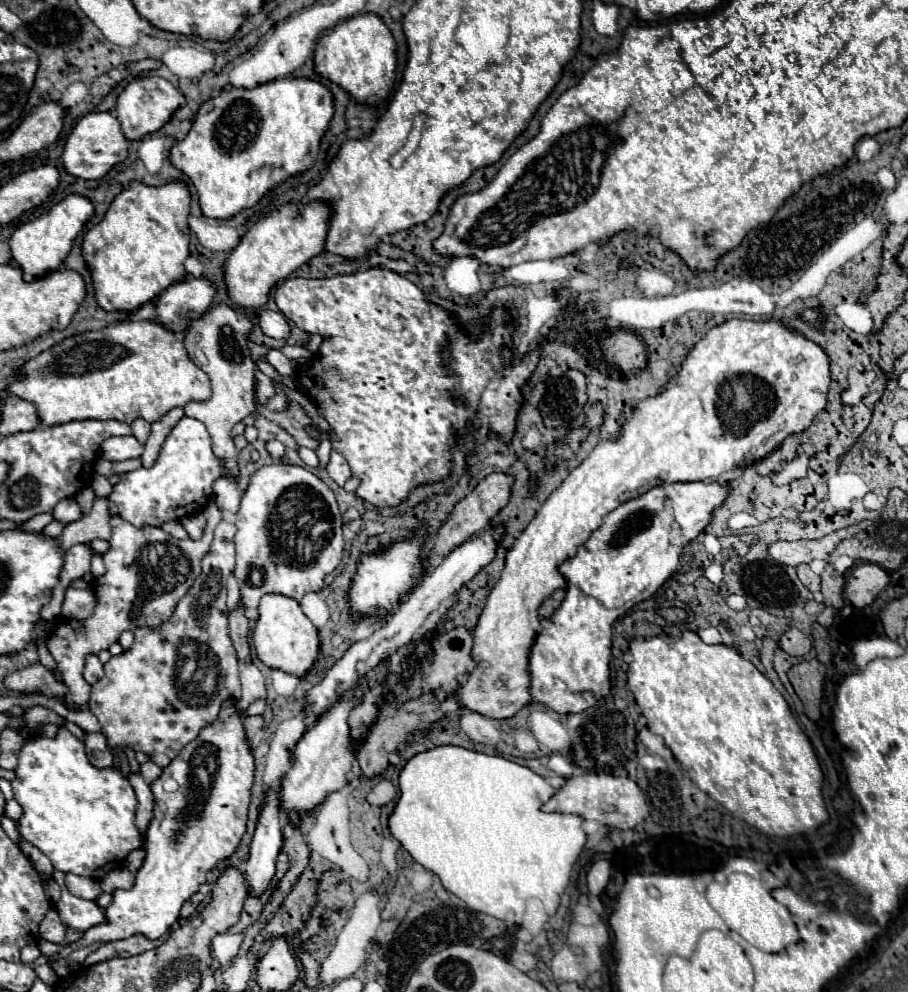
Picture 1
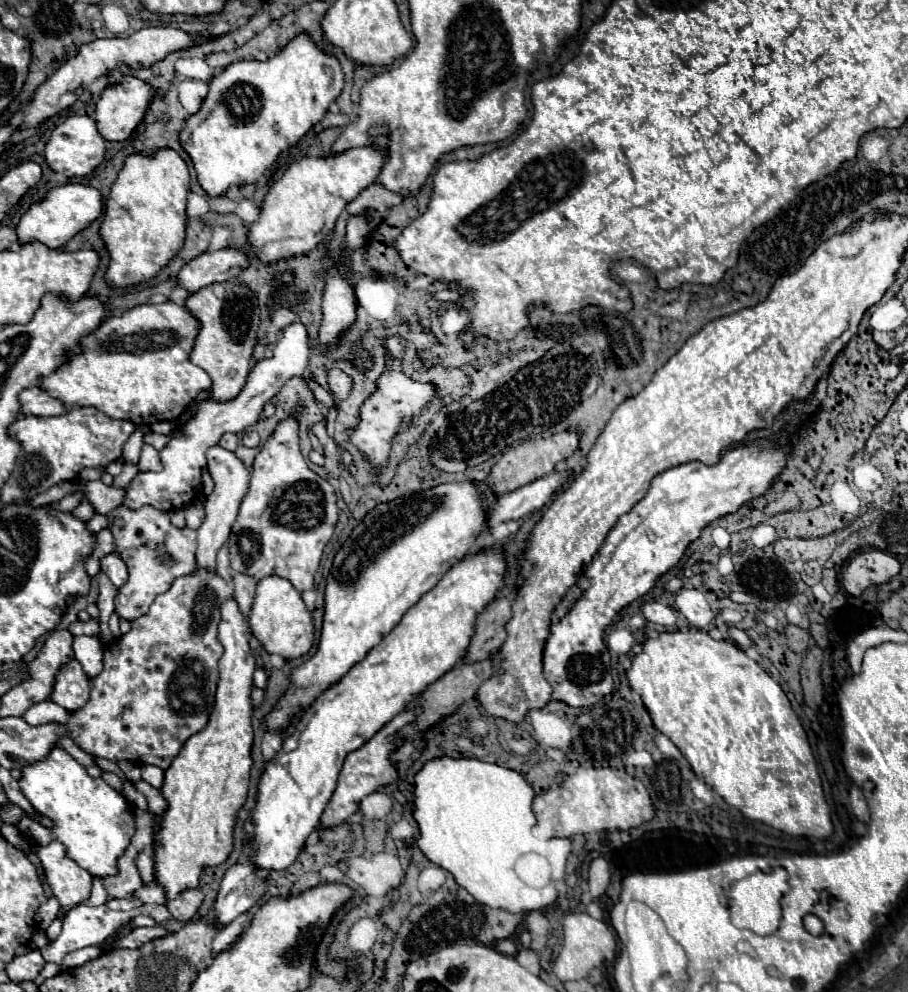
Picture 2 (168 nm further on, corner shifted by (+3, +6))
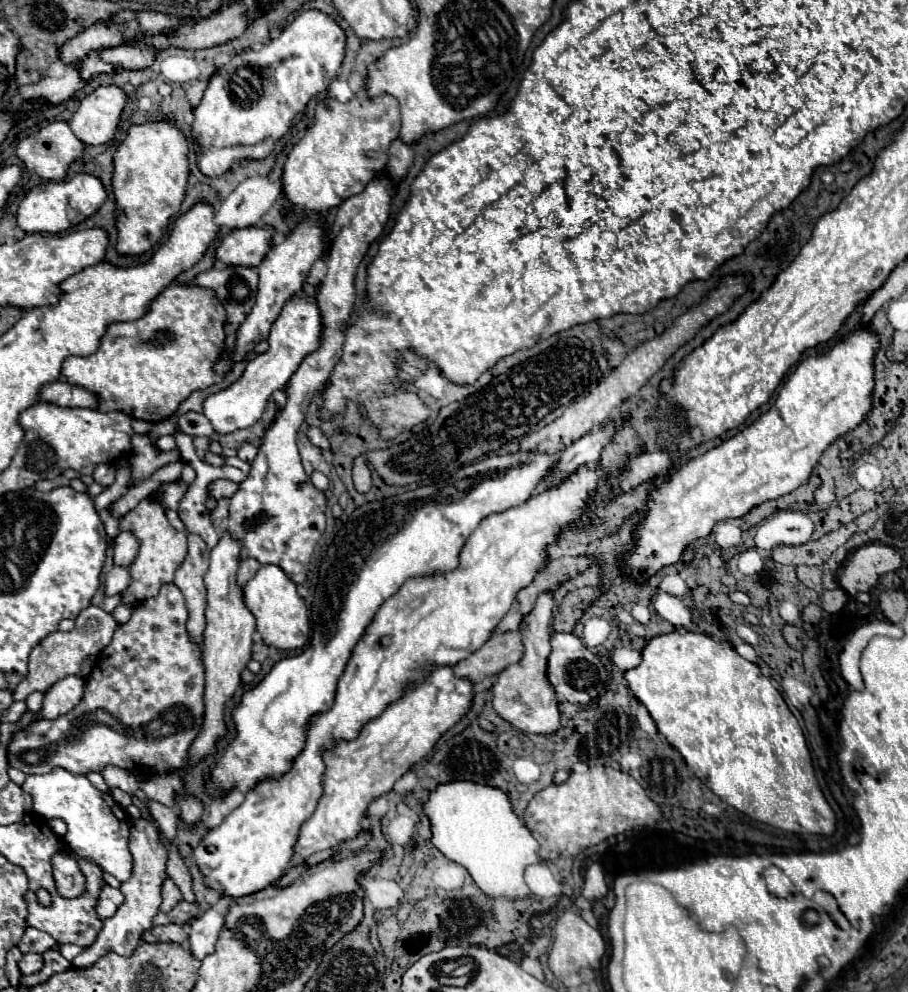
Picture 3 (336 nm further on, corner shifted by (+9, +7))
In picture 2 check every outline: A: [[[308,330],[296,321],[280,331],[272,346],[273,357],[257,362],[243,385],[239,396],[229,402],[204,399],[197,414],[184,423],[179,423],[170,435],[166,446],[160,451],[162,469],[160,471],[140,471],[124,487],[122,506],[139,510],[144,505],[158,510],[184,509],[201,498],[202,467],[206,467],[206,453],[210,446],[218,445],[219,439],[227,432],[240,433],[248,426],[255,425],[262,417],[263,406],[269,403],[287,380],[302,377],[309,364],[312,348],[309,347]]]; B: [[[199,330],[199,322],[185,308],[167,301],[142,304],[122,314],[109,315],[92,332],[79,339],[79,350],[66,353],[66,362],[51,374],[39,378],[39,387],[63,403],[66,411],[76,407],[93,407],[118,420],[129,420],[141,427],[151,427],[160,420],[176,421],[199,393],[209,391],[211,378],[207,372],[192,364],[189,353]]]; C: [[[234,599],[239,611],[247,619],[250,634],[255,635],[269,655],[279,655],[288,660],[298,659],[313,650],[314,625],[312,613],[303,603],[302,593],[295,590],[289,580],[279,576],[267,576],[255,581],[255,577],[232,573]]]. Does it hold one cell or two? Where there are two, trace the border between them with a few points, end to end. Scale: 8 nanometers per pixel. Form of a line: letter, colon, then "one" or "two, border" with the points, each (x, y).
A: one
B: one
C: two, border (258, 581), (253, 600), (247, 619)

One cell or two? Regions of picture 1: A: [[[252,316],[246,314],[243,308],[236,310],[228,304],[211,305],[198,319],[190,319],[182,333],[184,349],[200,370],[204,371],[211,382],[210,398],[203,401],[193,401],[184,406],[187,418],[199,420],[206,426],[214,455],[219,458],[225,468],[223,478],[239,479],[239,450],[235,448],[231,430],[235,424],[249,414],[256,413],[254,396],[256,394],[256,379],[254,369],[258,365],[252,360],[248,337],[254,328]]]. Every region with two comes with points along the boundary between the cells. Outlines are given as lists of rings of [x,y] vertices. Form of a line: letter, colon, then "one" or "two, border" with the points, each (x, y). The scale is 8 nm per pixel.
A: one

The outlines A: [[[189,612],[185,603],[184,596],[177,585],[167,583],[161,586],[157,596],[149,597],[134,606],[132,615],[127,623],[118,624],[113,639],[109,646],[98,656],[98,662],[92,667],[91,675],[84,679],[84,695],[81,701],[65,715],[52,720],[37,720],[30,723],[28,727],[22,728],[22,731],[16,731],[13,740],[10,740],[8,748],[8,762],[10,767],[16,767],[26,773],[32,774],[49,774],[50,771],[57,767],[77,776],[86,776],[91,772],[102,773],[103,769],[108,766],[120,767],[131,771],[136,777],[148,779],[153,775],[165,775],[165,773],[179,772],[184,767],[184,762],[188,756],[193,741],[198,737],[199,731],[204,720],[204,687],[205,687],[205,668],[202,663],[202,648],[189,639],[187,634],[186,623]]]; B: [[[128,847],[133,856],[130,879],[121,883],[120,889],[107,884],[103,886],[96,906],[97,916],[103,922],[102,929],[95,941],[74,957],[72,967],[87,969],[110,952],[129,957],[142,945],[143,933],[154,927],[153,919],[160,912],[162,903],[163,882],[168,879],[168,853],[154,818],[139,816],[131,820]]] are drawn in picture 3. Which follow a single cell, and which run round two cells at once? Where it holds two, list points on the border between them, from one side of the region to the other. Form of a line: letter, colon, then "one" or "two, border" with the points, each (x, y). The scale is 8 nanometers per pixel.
A: one
B: two, border (120, 889), (123, 896), (122, 902), (111, 916), (102, 921)

